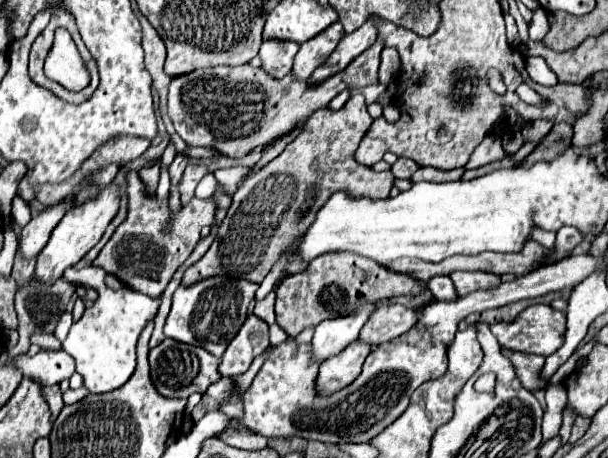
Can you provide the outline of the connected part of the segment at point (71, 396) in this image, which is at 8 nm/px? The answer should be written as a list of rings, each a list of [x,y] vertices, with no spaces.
[[[80,387],[80,389],[68,389],[68,391],[64,391],[62,393],[62,397],[64,397],[64,403],[66,405],[72,405],[72,403],[76,403],[76,401],[80,401],[80,399],[84,399],[88,395],[88,390],[85,387]]]

